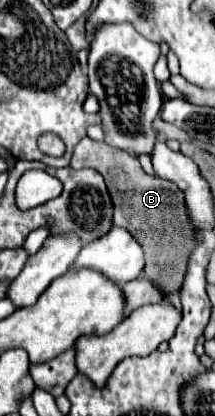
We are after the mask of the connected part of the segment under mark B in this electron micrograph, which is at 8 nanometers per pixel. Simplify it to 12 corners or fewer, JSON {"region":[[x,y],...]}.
{"region":[[84,137],[70,161],[102,173],[142,277],[180,309],[194,249],[182,191]]}

